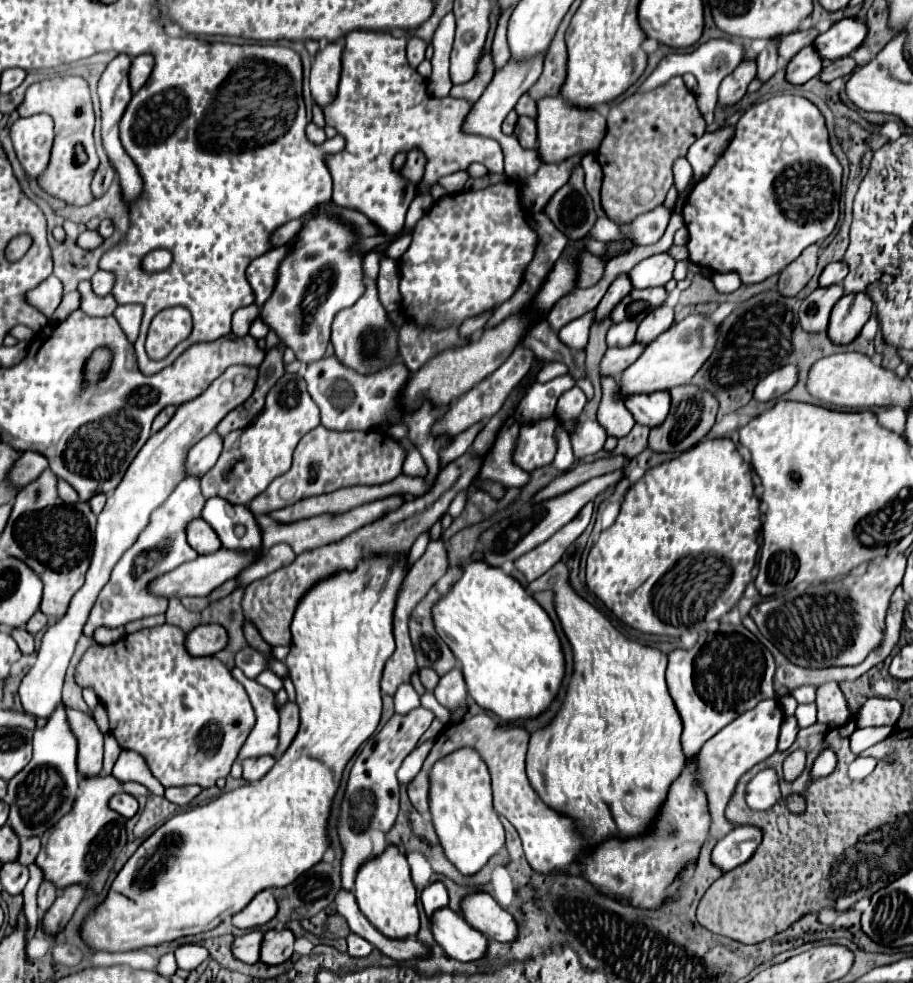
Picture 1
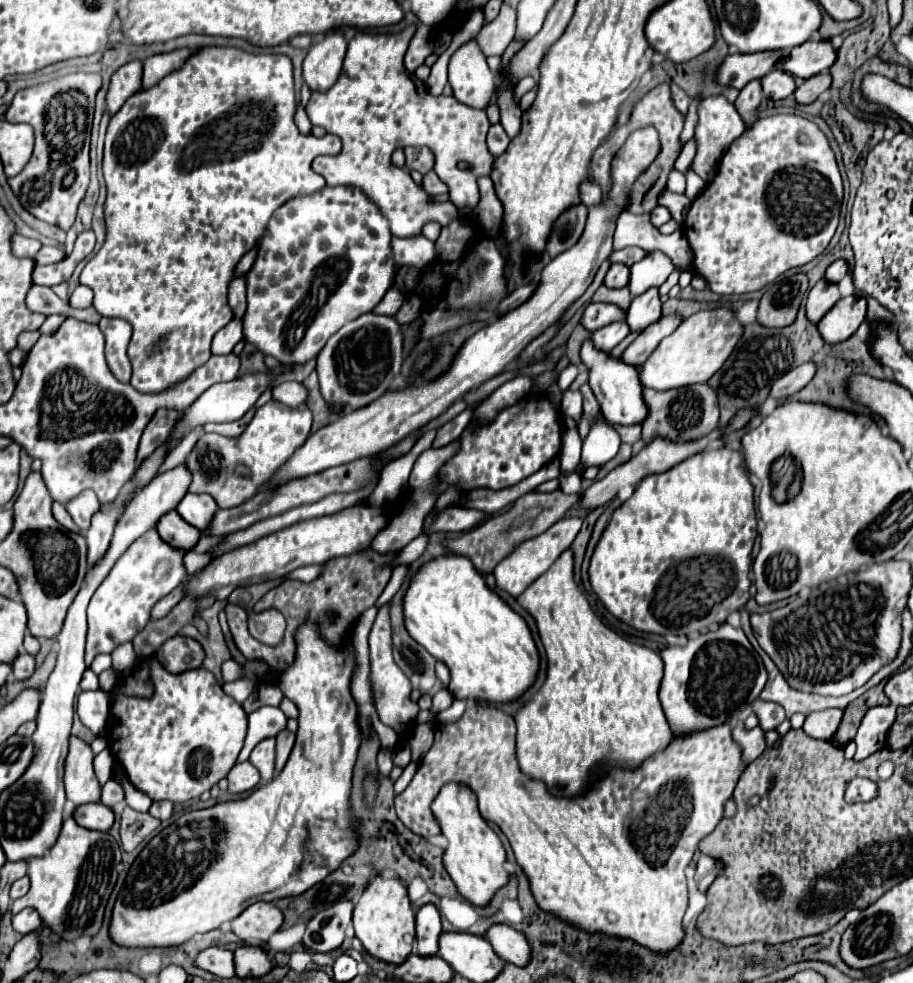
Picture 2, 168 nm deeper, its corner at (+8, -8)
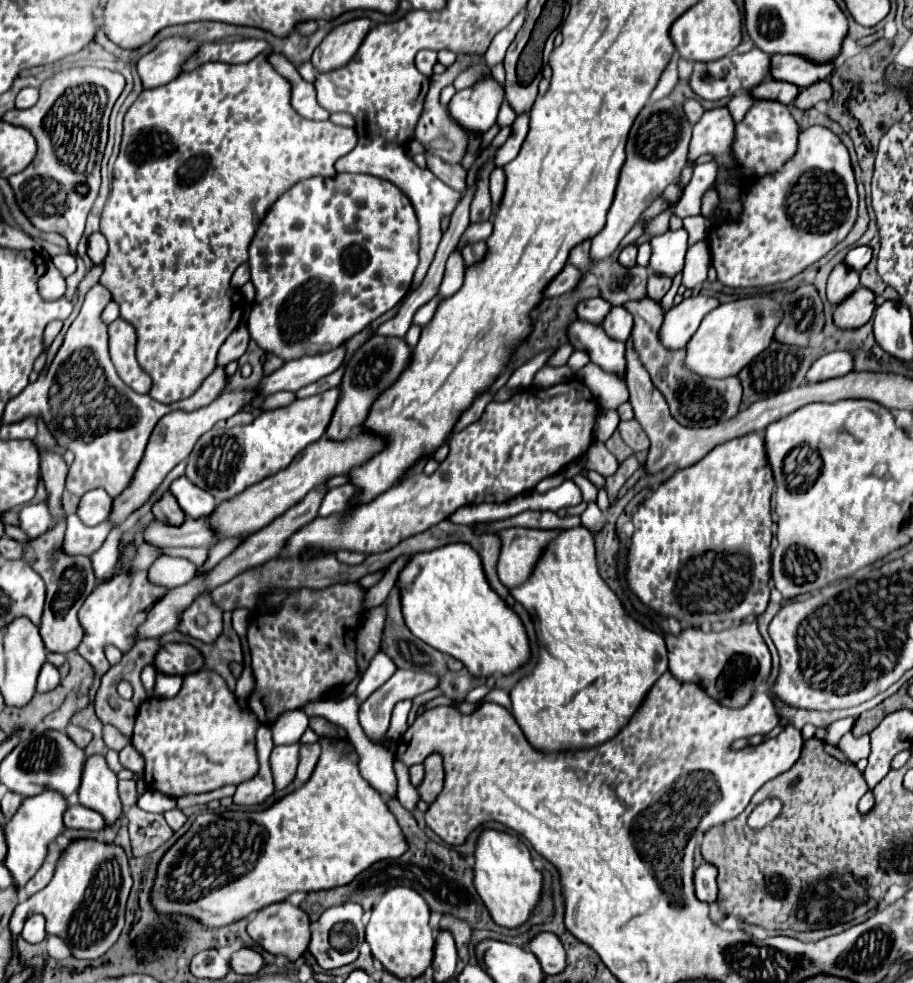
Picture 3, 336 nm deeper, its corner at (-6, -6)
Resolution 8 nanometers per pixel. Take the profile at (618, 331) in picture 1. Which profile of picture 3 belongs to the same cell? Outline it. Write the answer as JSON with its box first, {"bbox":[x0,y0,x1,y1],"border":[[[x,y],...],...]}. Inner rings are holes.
{"bbox":[600,307,634,341],"border":[[[612,307],[608,315],[604,317],[604,321],[600,323],[600,327],[606,331],[608,337],[616,341],[626,341],[632,333],[634,321],[632,321],[632,315],[624,307]]]}

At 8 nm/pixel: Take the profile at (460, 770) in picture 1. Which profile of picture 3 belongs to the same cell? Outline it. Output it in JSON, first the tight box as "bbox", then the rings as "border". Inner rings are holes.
{"bbox":[474,829,542,929],"border":[[[488,829],[480,835],[476,845],[474,885],[492,919],[506,929],[518,929],[524,925],[542,899],[542,873],[532,865],[528,847],[520,843],[518,837],[502,831]]]}

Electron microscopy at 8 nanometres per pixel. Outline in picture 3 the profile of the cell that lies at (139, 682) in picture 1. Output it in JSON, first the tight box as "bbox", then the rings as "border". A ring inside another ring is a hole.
{"bbox":[132,669,258,797],"border":[[[208,669],[190,673],[184,677],[180,693],[172,701],[144,701],[138,709],[132,745],[144,757],[144,783],[150,791],[160,791],[168,797],[182,797],[190,793],[208,793],[224,785],[240,785],[258,773],[256,757],[256,717],[252,711],[240,709],[236,697],[228,691],[226,681]]]}

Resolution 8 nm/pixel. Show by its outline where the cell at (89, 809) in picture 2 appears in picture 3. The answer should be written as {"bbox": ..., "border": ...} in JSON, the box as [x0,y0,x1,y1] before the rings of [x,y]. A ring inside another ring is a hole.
{"bbox":[64,803,106,831],"border":[[[74,803],[66,809],[64,825],[70,829],[88,829],[88,831],[102,831],[106,827],[100,813],[80,807],[78,803]]]}

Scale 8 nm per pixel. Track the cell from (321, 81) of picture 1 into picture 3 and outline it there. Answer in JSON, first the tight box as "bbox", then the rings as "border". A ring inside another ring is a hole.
{"bbox":[312,19,370,71],"border":[[[352,19],[348,23],[336,25],[324,41],[316,47],[312,55],[312,65],[316,71],[334,71],[346,65],[354,53],[358,51],[360,43],[364,41],[366,33],[370,31],[370,19]]]}

